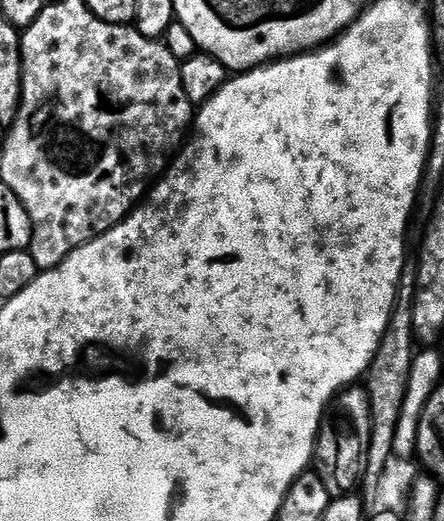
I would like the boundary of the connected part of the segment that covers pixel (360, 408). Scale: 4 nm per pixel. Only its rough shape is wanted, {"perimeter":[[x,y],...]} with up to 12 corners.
{"perimeter":[[343,389],[316,436],[315,471],[334,498],[368,465],[367,391]]}

